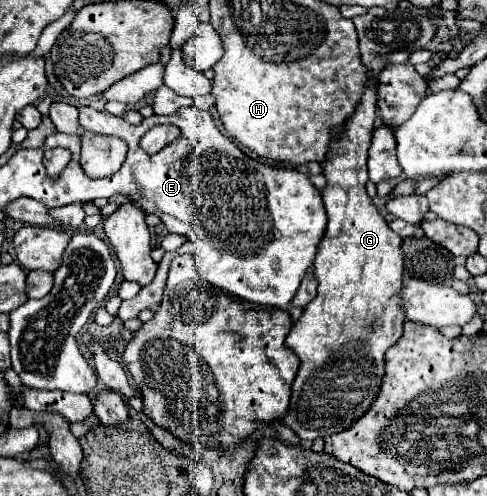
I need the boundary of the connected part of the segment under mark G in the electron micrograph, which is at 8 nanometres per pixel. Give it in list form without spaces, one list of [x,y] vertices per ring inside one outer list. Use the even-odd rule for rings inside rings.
[[[367,88],[357,110],[351,118],[347,118],[347,130],[343,136],[329,146],[327,158],[323,162],[323,174],[327,178],[327,186],[321,192],[323,204],[327,210],[327,228],[325,236],[319,242],[315,254],[315,276],[317,276],[317,296],[303,308],[301,318],[293,324],[285,344],[299,356],[301,368],[293,382],[293,396],[289,404],[289,412],[283,422],[299,436],[301,442],[313,442],[315,438],[325,438],[329,434],[337,434],[349,428],[357,418],[361,418],[375,396],[379,394],[379,386],[383,380],[383,364],[385,352],[401,338],[403,334],[403,310],[399,310],[399,286],[403,278],[403,254],[401,254],[401,238],[387,226],[381,218],[379,210],[371,202],[365,182],[367,176],[367,152],[375,128],[375,108],[377,94]]]

